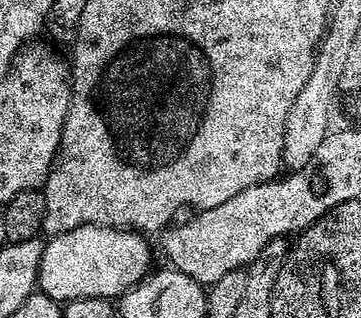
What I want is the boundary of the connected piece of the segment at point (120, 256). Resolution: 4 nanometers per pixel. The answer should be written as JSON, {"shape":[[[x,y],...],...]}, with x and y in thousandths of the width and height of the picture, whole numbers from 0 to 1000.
{"shape":[[[280,704],[222,708],[211,720],[158,739],[141,739],[116,792],[116,818],[102,821],[102,903],[125,931],[141,931],[155,950],[241,943],[244,937],[319,940],[391,890],[416,836],[416,786],[391,733],[335,714],[283,711]]]}

